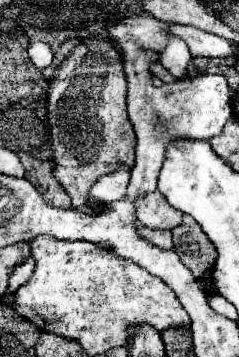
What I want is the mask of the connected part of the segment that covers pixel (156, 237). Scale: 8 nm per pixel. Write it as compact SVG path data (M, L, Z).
M136 221L138 225L138 235L142 239L146 239L150 245L154 247L162 247L162 249L172 249L174 241L172 241L172 231L160 231L160 229L148 229L144 227L140 221Z

